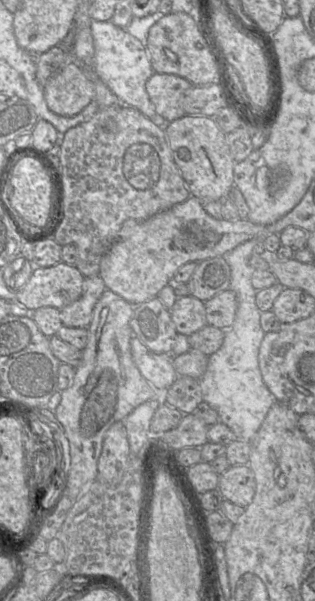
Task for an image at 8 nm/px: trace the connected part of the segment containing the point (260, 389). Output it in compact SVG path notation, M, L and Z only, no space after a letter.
M264 239L247 240L223 255L230 266L230 287L236 294L237 311L232 326L225 330L221 347L211 354L203 376L199 379L202 400L209 404L219 415L220 422L228 426L238 440L250 443L263 423L276 397L266 386L259 367L259 349L265 332L261 328L261 311L255 298L257 291L253 288L251 277L254 273L249 264L258 242Z

